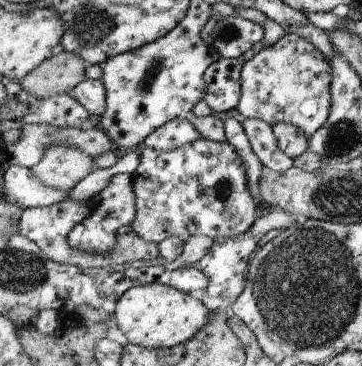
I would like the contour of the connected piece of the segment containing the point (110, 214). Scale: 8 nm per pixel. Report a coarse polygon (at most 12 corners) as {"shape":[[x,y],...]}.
{"shape":[[133,174],[111,175],[70,246],[111,250],[136,217]]}

